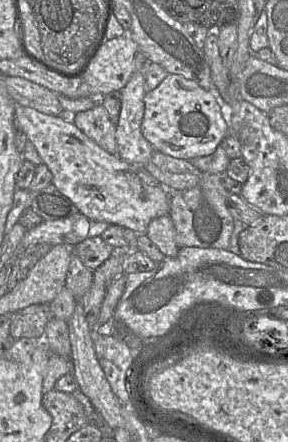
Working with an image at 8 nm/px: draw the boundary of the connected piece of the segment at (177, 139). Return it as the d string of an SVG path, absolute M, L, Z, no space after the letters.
M168 74L163 81L144 96L144 116L141 133L153 146L174 158L192 160L211 155L228 135L228 112L214 94L200 87L195 81L177 74Z

